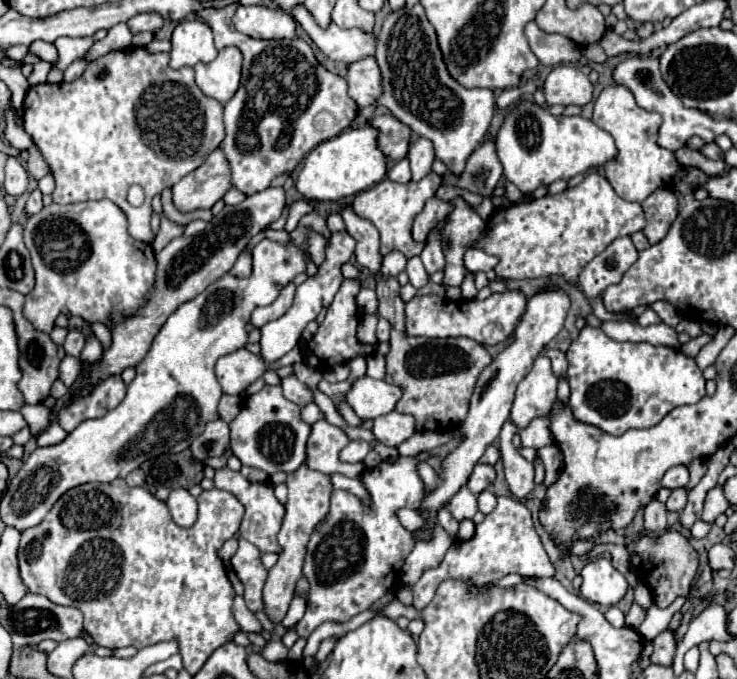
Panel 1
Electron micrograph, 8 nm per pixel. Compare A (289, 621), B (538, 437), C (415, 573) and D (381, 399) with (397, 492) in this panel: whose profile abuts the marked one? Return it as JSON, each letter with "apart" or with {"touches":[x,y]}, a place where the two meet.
{"A":{"touches":[303,615]},"B":"apart","C":{"touches":[403,563]},"D":"apart"}

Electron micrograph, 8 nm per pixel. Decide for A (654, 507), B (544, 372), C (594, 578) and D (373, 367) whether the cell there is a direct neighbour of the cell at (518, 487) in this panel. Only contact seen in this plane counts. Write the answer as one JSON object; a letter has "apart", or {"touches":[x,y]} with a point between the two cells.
{"A":"apart","B":{"touches":[514,423]},"C":"apart","D":"apart"}

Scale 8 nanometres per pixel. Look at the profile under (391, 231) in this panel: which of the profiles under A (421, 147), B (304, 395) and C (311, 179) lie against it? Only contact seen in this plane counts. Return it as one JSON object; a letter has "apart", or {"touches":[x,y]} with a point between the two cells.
{"A":{"touches":[422,178]},"B":"apart","C":{"touches":[370,187]}}

